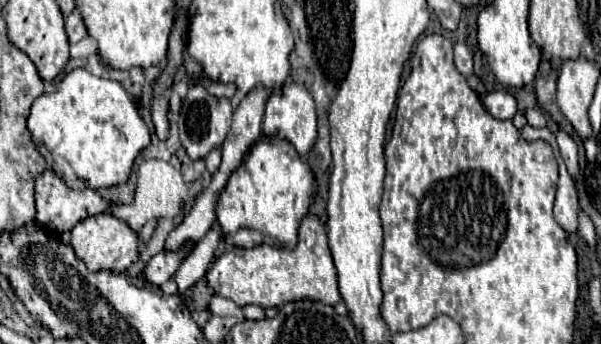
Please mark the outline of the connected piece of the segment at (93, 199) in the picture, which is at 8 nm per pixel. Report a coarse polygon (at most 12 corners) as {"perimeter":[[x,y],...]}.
{"perimeter":[[53,170],[37,176],[37,222],[69,232],[111,212],[93,188],[69,188]]}

